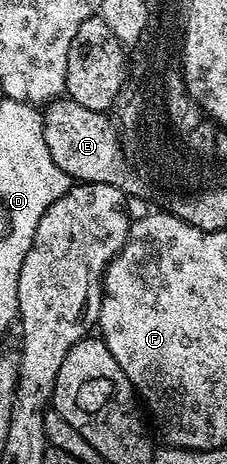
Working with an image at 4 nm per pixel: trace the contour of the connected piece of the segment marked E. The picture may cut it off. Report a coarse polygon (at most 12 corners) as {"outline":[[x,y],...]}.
{"outline":[[71,98],[44,104],[55,165],[82,183],[133,183],[113,131]]}

